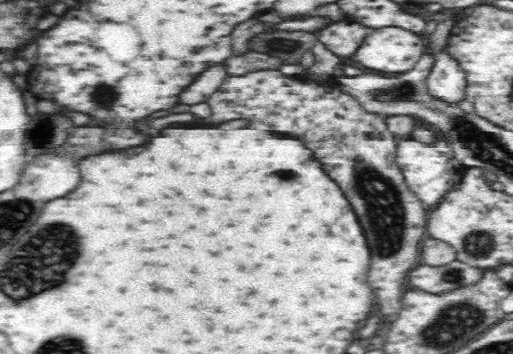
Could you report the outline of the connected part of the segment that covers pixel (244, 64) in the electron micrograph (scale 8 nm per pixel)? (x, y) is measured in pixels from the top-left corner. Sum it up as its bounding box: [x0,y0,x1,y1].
[224,51,287,76]

